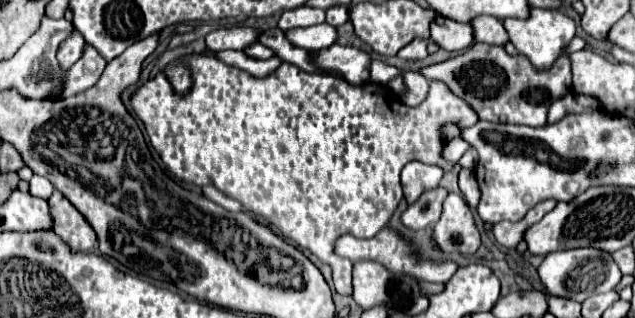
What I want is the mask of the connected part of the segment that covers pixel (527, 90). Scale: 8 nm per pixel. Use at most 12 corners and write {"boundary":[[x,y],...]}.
{"boundary":[[474,43],[422,67],[480,119],[544,127],[572,91],[568,55],[538,71]]}

